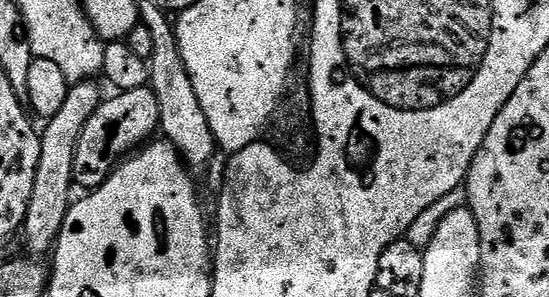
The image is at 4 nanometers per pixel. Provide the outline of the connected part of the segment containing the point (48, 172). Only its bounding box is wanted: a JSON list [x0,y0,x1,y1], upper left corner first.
[22,80,102,255]

